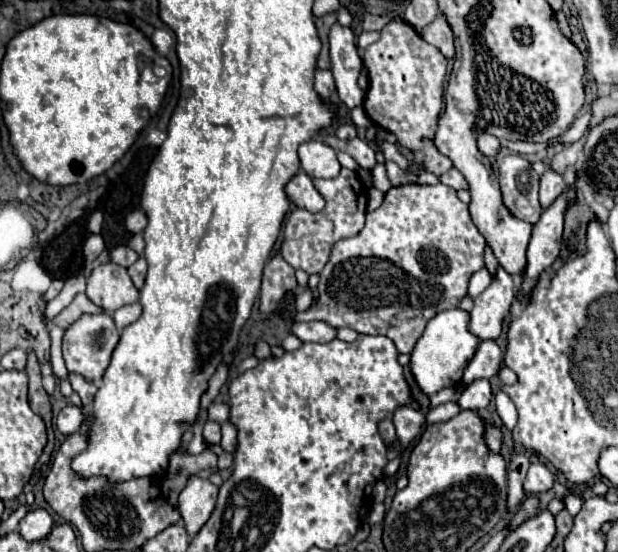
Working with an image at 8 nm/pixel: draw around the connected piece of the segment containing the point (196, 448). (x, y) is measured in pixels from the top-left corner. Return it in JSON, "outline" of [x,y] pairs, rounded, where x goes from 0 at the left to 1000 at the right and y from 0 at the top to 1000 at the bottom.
{"outline":[[[335,743],[324,745],[324,763],[312,772],[312,793],[311,801],[301,808],[301,819],[304,822],[324,822],[330,812],[337,812],[340,804],[327,793],[327,781],[330,768],[335,763]]]}

